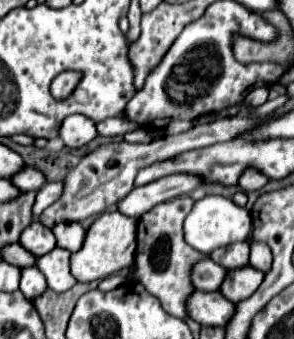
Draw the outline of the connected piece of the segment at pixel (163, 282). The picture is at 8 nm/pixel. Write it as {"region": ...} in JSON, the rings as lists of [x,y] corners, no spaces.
{"region":[[[180,196],[168,202],[162,202],[154,206],[150,212],[146,212],[138,220],[138,248],[136,248],[136,274],[134,278],[160,300],[162,308],[176,316],[186,316],[186,296],[194,290],[190,284],[190,264],[194,260],[200,260],[202,254],[194,252],[184,240],[182,240],[182,220],[194,206],[194,200],[188,196]]]}

